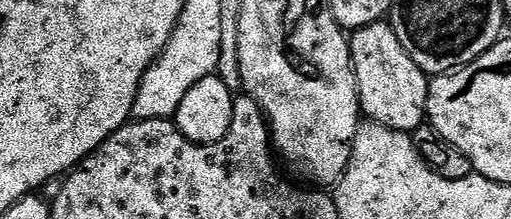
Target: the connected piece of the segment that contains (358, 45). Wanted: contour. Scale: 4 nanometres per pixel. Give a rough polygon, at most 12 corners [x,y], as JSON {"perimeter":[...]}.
{"perimeter":[[388,22],[352,32],[366,120],[412,133],[430,76]]}

